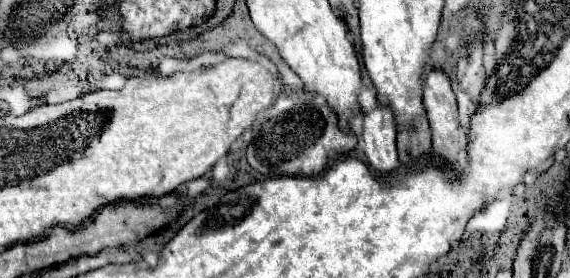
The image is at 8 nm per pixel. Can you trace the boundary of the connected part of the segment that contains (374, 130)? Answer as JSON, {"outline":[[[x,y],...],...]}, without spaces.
{"outline":[[[377,103],[377,107],[365,113],[363,121],[363,151],[375,171],[393,171],[399,167],[397,147],[395,147],[397,123],[393,109],[389,105]]]}

